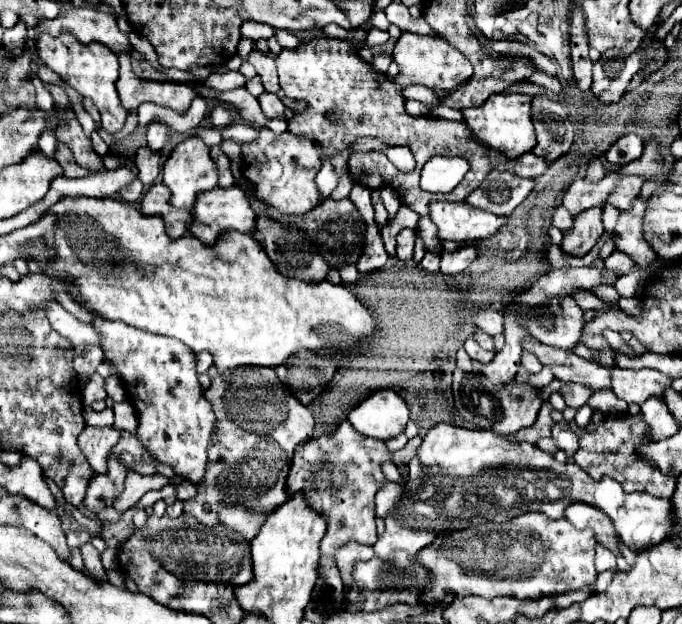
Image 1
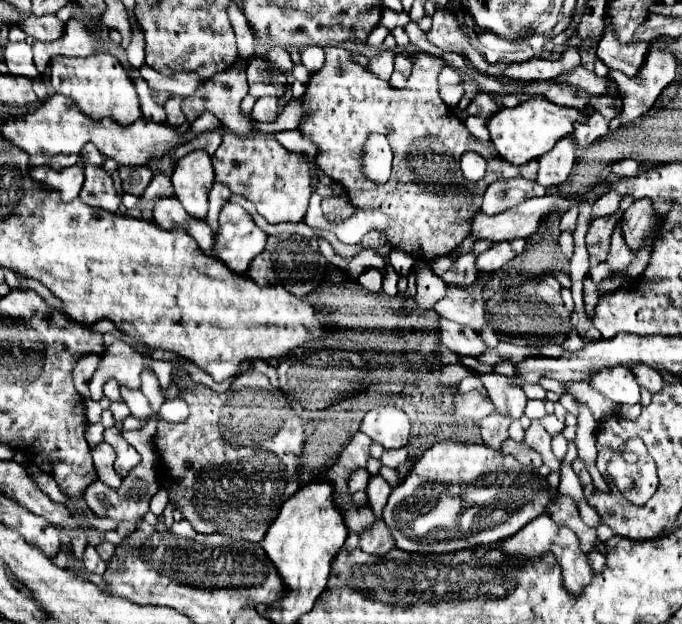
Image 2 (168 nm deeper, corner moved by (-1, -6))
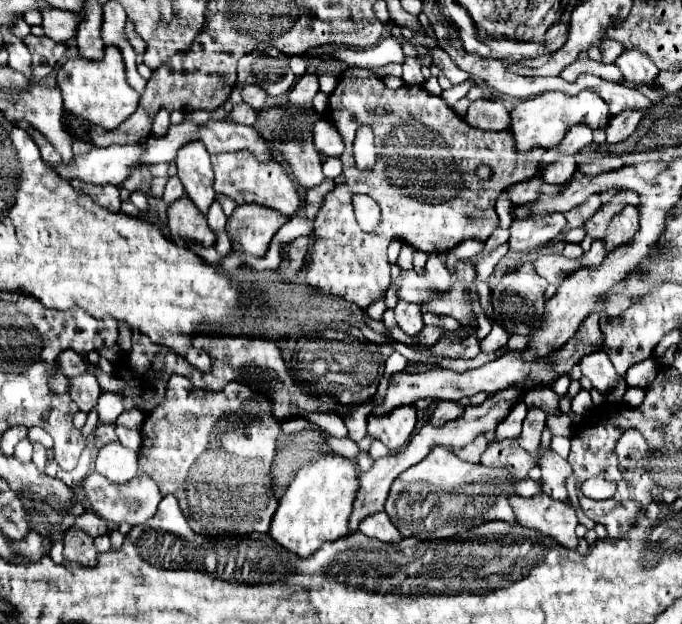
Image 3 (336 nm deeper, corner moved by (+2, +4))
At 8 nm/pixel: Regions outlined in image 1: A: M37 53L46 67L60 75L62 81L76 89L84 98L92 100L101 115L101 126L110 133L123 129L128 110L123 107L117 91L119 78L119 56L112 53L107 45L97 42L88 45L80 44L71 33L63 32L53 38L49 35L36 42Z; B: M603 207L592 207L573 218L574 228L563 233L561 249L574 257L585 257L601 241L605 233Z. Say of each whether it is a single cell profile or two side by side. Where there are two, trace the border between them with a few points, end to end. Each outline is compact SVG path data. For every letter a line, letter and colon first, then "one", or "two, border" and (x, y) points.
A: one
B: one

